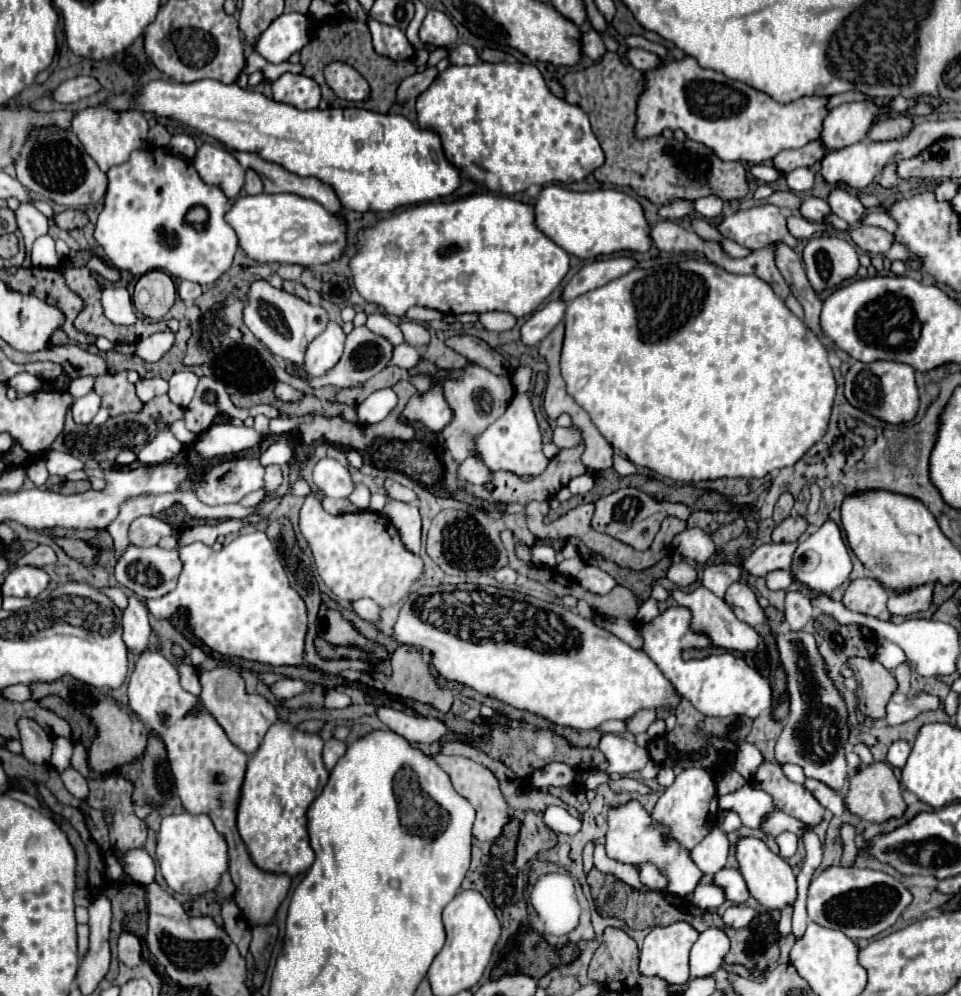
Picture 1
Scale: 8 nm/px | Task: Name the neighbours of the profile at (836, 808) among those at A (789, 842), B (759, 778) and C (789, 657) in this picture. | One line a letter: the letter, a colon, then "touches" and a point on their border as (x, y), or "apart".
A: apart
B: touches (814, 797)
C: touches (825, 784)

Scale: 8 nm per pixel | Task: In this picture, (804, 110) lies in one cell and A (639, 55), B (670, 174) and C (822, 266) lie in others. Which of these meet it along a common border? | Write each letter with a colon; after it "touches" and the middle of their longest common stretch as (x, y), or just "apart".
A: touches (652, 67)
B: touches (635, 115)
C: apart

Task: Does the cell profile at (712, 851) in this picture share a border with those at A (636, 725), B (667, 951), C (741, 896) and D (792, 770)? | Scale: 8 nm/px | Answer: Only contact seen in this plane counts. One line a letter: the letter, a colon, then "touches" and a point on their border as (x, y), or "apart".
A: apart
B: apart
C: touches (716, 873)
D: apart

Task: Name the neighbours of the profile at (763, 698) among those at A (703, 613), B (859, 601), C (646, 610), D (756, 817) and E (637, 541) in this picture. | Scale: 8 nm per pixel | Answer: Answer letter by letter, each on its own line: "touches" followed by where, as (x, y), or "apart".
A: touches (690, 627)
B: apart
C: touches (649, 622)
D: apart
E: apart

